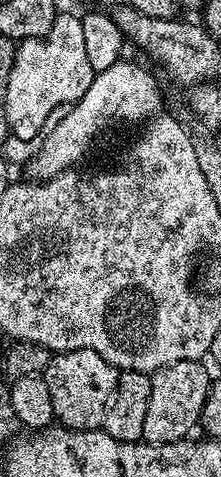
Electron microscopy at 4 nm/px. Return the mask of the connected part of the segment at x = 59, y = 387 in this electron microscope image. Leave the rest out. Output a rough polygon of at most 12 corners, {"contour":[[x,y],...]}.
{"contour":[[57,353],[42,374],[65,429],[98,429],[120,370]]}

